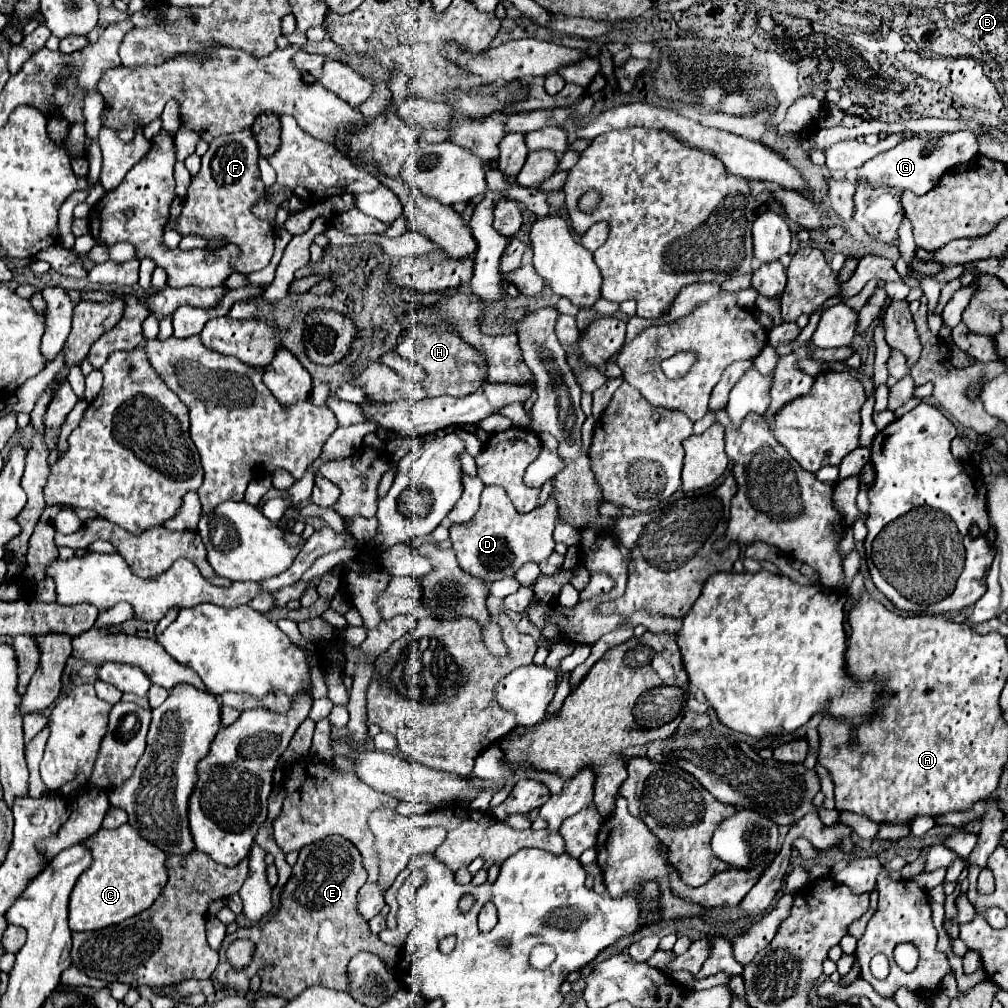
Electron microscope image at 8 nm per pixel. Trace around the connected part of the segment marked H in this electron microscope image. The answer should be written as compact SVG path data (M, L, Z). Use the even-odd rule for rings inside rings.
M415 324L397 346L397 352L407 360L417 362L425 370L427 378L423 380L423 390L427 396L441 396L443 392L453 392L453 396L467 396L471 390L477 390L487 378L485 354L467 344L457 332L445 328L425 328L421 324Z

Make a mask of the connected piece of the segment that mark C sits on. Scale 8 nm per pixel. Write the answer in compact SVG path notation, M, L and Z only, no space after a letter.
M123 824L117 830L101 828L87 838L85 844L91 848L95 862L79 876L71 894L69 926L73 932L101 930L119 924L147 910L161 894L167 878L167 854L147 842L129 824Z

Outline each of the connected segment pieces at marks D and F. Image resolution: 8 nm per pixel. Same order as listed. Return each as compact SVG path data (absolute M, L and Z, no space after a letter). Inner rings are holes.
M487 486L481 494L481 506L467 524L451 526L451 542L453 552L461 570L471 574L473 578L481 578L485 582L495 582L503 578L515 576L515 572L525 562L541 562L549 558L555 548L553 528L557 524L557 500L553 492L547 502L527 514L519 514L511 504L507 492L501 486Z
M251 130L217 136L209 144L207 154L201 158L201 170L191 180L181 216L169 220L169 226L181 236L195 234L209 240L225 238L227 242L237 244L241 248L237 272L243 274L251 274L265 268L275 248L273 226L251 212L251 208L265 192L257 160L259 160L259 148L255 138L251 138Z

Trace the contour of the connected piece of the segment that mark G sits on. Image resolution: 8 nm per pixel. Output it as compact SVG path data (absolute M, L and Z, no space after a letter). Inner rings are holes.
M967 130L965 132L939 134L937 138L933 136L931 140L915 134L915 136L909 136L907 140L903 140L901 144L897 144L895 148L875 156L865 166L861 166L857 180L867 180L873 186L893 186L893 188L901 188L901 190L909 188L917 196L923 196L935 188L937 178L941 178L941 174L945 170L949 170L951 166L957 166L957 164L967 164L977 154L979 154L977 136L973 132L967 132ZM927 146L929 146L929 152L923 154L923 150Z

